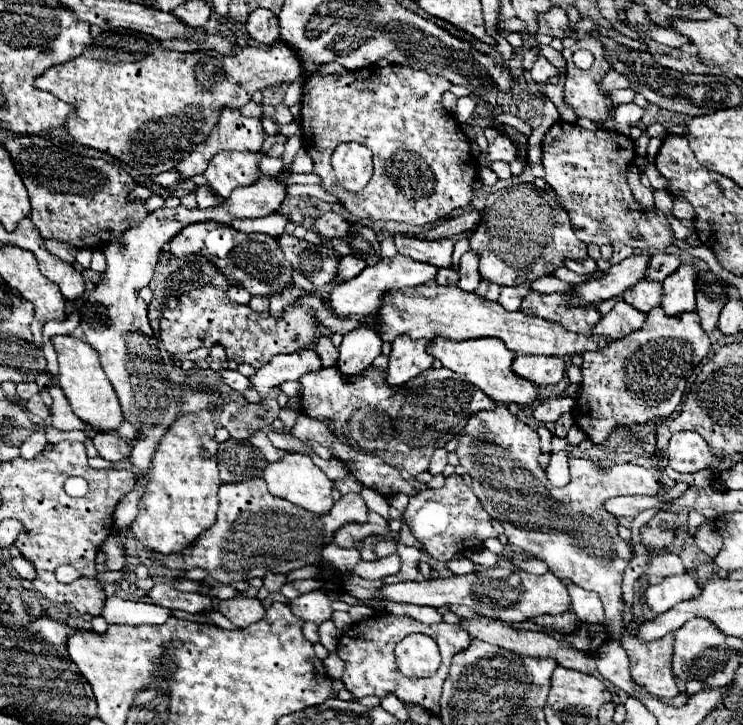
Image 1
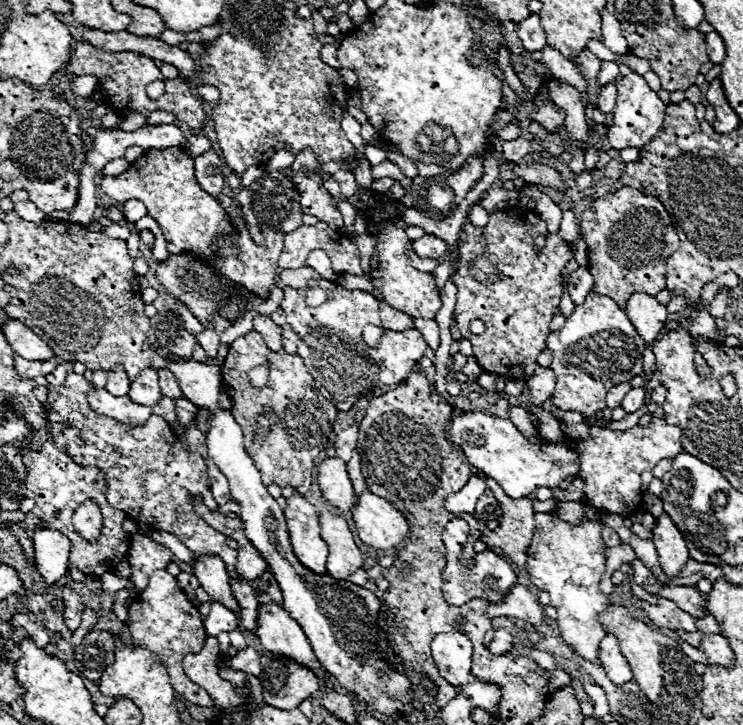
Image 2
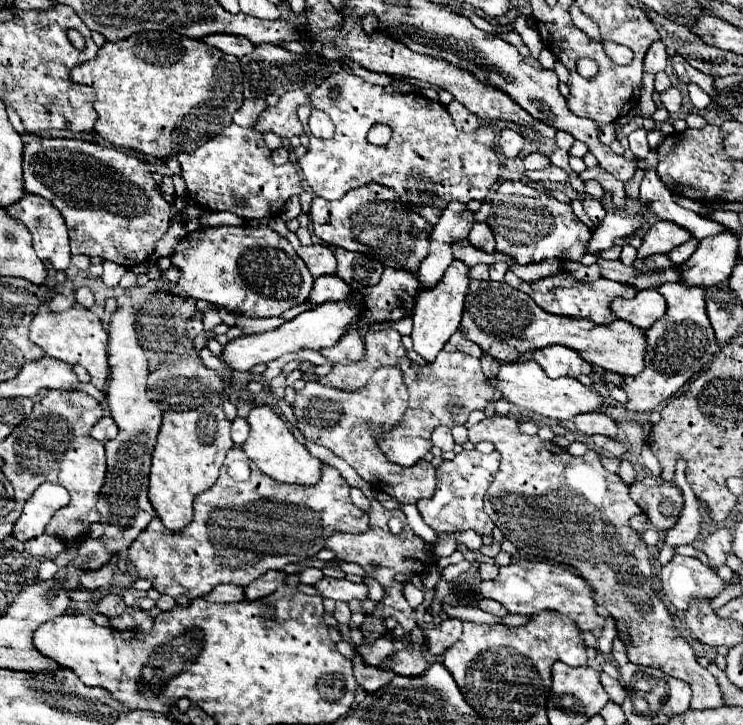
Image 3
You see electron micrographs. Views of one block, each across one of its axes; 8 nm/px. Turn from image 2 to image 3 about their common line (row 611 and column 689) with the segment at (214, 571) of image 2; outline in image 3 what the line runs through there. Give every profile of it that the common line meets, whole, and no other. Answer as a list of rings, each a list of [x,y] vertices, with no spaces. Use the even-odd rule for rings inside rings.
[[[658,220],[648,234],[644,236],[644,244],[638,248],[638,258],[646,258],[650,254],[666,254],[672,248],[680,246],[682,242],[688,242],[692,238],[692,234],[678,226],[676,222],[668,222],[668,220]]]

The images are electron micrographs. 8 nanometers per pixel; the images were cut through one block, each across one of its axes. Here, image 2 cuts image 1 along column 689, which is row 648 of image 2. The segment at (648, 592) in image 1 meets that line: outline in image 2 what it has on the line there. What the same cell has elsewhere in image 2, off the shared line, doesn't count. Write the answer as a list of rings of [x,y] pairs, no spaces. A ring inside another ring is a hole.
[[[556,512],[536,514],[536,530],[532,536],[532,544],[528,548],[530,558],[526,570],[530,572],[530,580],[536,588],[542,588],[550,594],[552,606],[558,610],[558,630],[562,640],[584,660],[598,664],[600,642],[606,636],[606,630],[598,622],[598,616],[610,608],[610,600],[600,592],[600,578],[606,568],[606,558],[602,556],[602,536],[598,522],[586,520],[582,526],[572,526],[558,518]]]

